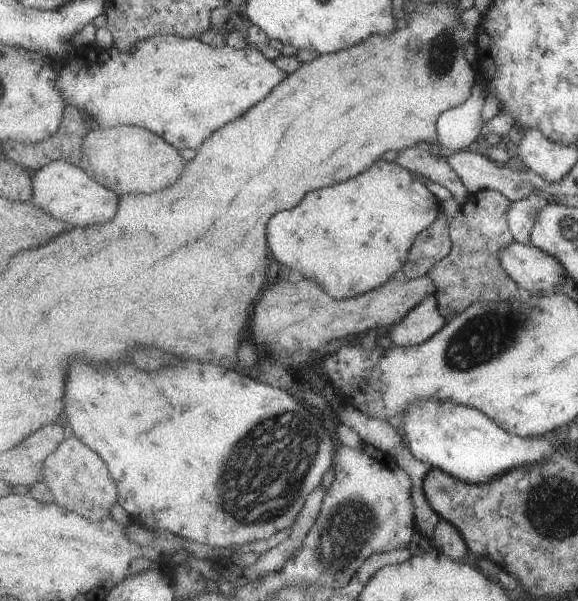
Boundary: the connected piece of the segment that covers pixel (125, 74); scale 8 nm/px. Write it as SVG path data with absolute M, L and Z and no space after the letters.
M155 35L151 38L146 38L146 40L139 41L131 50L129 51L118 51L114 46L109 49L99 50L99 63L91 62L87 64L87 68L83 67L81 70L81 56L79 54L71 54L67 59L61 60L55 64L55 68L58 72L57 88L62 94L63 100L66 102L67 106L71 105L77 107L78 109L85 112L87 118L91 122L91 118L103 126L103 128L111 128L111 126L123 126L123 124L131 124L131 126L141 126L141 128L147 128L151 130L153 134L159 134L163 140L171 142L171 146L183 150L199 150L201 144L203 144L203 138L209 138L211 132L219 130L221 126L225 126L225 122L233 122L235 118L239 118L241 114L245 114L251 106L259 104L261 100L265 100L267 96L273 92L276 86L279 86L280 82L283 82L289 75L283 72L271 59L268 59L261 51L257 50L253 46L245 46L244 49L234 50L229 46L225 45L225 48L213 48L213 46L207 46L195 38L183 38L179 35Z

